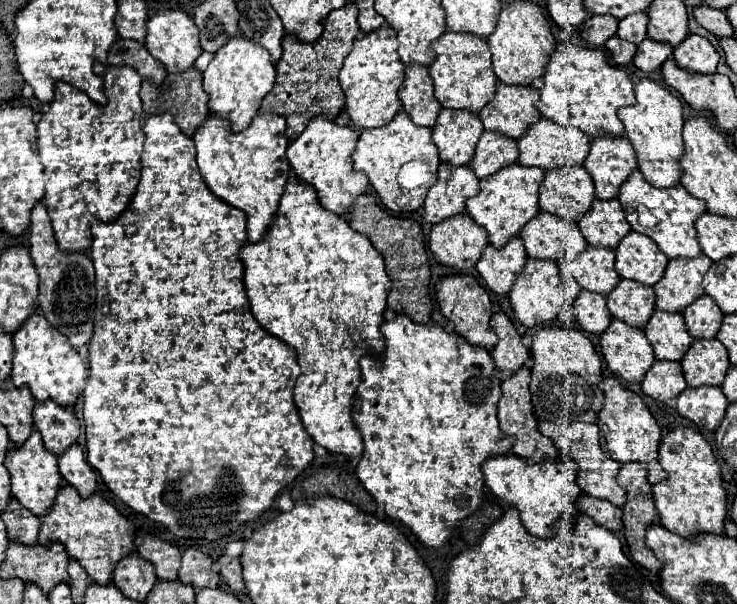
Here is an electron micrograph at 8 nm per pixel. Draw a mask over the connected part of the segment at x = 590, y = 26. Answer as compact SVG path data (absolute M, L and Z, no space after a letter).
M592 15L582 25L582 37L592 45L602 47L612 35L616 35L616 29L618 29L616 17L612 17L612 15Z

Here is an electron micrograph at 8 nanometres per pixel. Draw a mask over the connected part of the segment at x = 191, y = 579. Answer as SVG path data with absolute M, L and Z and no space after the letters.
M188 547L182 553L182 565L178 569L178 579L198 587L216 587L220 585L220 575L212 571L212 557L202 551Z

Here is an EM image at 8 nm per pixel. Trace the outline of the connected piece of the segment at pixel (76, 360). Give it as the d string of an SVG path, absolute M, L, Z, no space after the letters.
M32 313L12 335L14 339L14 361L12 361L12 381L16 387L28 385L34 399L54 399L60 405L72 407L86 385L88 369L80 353L70 345L56 327L48 323L42 313Z

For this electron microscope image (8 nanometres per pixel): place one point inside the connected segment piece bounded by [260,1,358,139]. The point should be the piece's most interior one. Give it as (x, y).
(307, 85)

